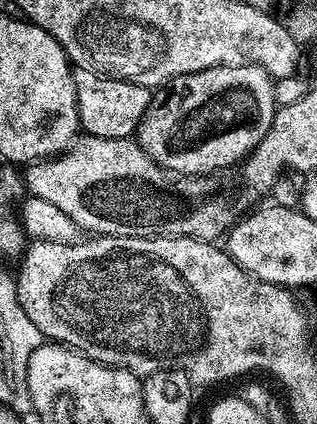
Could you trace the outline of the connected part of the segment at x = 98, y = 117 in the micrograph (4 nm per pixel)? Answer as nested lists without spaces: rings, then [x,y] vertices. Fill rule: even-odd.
[[[86,69],[76,70],[73,76],[79,126],[86,134],[106,139],[130,139],[136,134],[145,109],[151,104],[152,92],[148,88]]]

